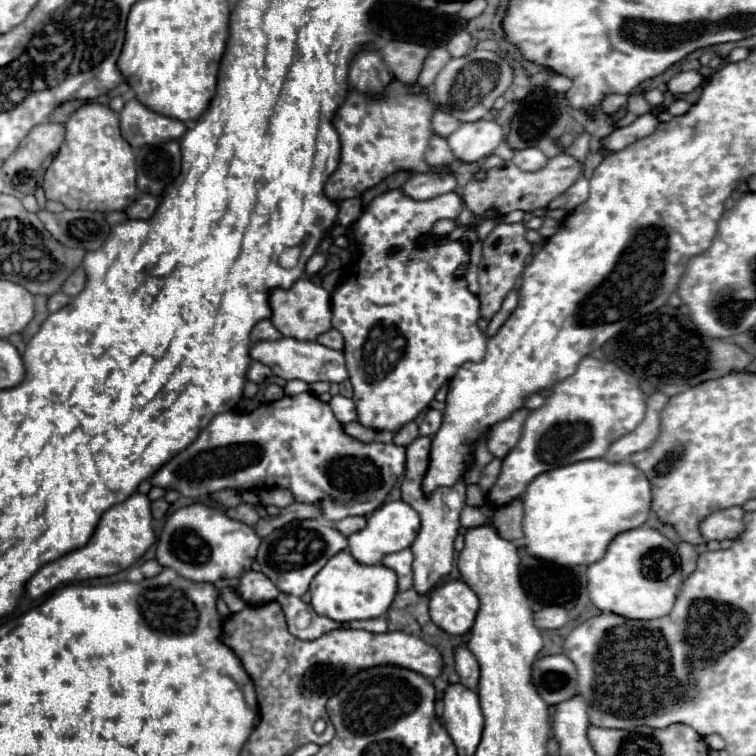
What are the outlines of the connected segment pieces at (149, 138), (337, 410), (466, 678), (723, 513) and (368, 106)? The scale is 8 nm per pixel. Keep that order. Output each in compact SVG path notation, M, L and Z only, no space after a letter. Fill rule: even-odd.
M137 99L125 103L123 111L119 113L119 119L121 119L121 135L131 147L159 145L171 139L181 139L181 135L187 131L183 121L159 115L147 109Z
M333 397L331 399L331 409L335 413L335 417L341 421L341 423L349 423L349 421L355 421L357 419L357 411L355 411L355 403L353 399L347 399L347 397Z
M459 647L455 651L455 669L461 677L461 683L473 691L477 691L479 685L479 663L477 659L471 655L471 651L467 647Z
M729 507L729 509L721 509L705 517L699 525L703 539L705 541L737 539L743 531L743 513L745 511L741 507Z
M393 81L379 99L351 91L333 119L341 139L341 163L325 185L327 197L341 201L361 195L401 169L411 173L427 171L425 149L431 139L431 105L429 93L411 95L399 81Z

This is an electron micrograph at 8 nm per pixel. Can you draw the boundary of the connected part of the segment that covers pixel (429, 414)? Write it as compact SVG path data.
M427 409L425 415L421 417L419 421L419 433L421 435L435 435L441 427L441 421L443 421L443 415L435 409Z

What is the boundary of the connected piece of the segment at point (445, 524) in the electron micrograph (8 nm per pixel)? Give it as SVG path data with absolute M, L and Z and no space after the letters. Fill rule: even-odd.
M417 437L409 447L407 447L407 473L401 483L401 499L409 503L421 517L421 531L417 539L411 545L411 551L415 555L413 561L413 589L419 595L429 595L443 577L449 575L453 567L453 541L459 531L459 515L465 507L465 481L463 477L449 489L439 487L431 495L423 493L423 477L429 467L429 451L431 451L431 439L433 437Z

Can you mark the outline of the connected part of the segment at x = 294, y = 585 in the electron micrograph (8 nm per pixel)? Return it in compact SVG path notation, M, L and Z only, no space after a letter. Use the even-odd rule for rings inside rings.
M305 519L291 521L289 525L267 535L257 551L257 563L261 565L261 573L265 573L273 585L289 595L305 595L311 579L323 569L323 565L347 547L347 537L341 535L333 523L325 519Z

